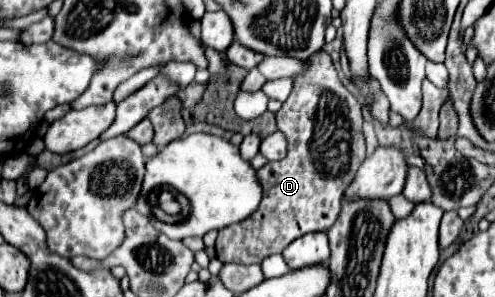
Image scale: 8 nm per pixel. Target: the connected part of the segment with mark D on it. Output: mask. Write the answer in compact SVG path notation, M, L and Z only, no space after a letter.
M315 52L309 58L309 68L305 74L295 78L291 96L283 102L281 110L275 114L279 132L285 134L289 142L289 152L279 162L269 162L265 168L257 170L259 180L263 182L263 202L251 218L239 222L239 226L227 226L219 230L217 236L217 258L221 262L235 264L261 264L263 258L271 254L281 254L287 244L307 232L325 232L333 226L341 210L341 196L353 182L357 168L365 158L365 138L361 132L363 124L363 106L361 102L341 84L329 54Z

